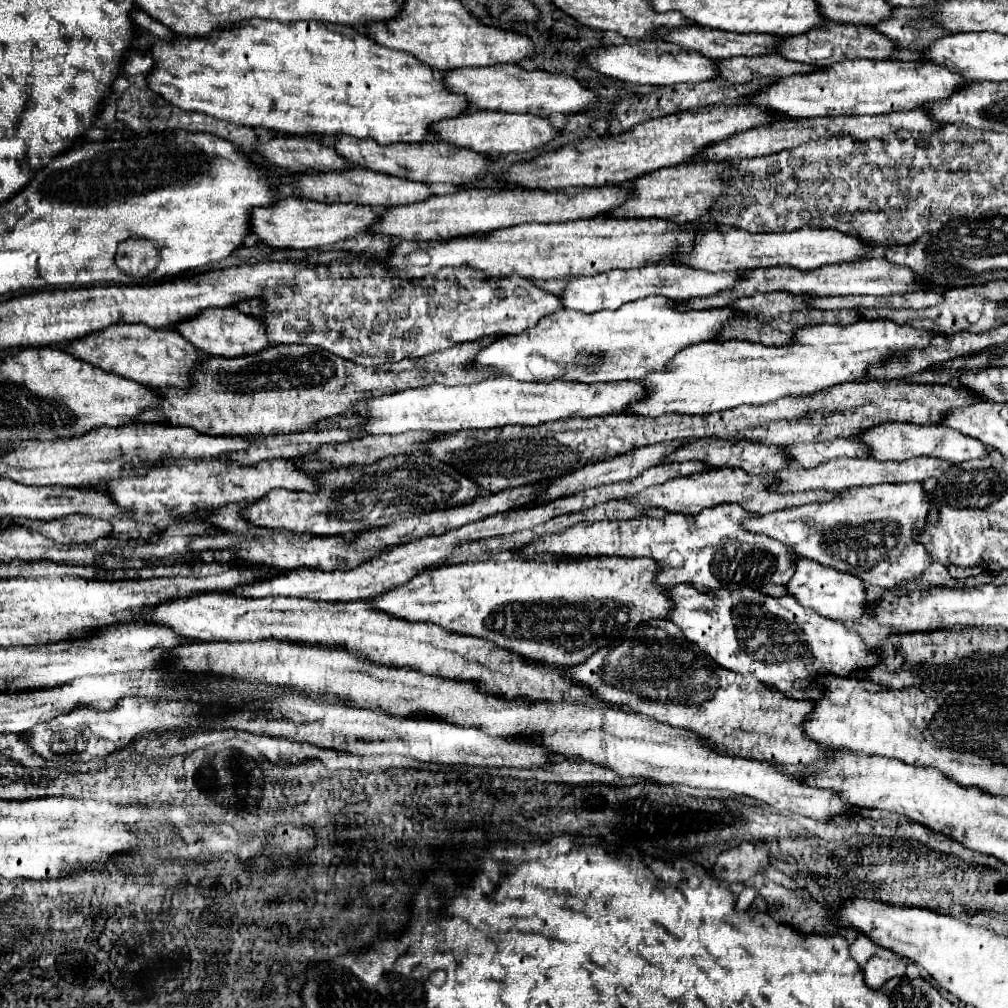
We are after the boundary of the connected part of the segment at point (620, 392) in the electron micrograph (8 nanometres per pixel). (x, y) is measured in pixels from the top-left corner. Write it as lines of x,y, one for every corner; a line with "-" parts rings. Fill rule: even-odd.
510,376
482,380
470,386
442,386
432,384
424,388
410,388
404,392
360,400
356,406
368,418
362,426
366,434
400,434
410,430
428,432
460,432
470,428
504,428
508,424
538,426
566,418
594,418
608,414
624,414
632,404
644,400
648,388
642,382
604,382
582,384
574,380
554,382
520,382

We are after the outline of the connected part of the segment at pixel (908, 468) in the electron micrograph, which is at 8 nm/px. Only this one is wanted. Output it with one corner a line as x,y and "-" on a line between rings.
838,458
830,460
826,464
820,464
818,468
804,470
804,468
786,468
786,472
776,472
778,480
782,480
782,488
786,492
798,492
798,490
846,490
846,488
860,488
860,486
876,486
876,484
900,484
900,482
924,482
928,478
940,478
950,470
950,462
946,460
934,460
934,458
914,458
904,462
880,462
874,458

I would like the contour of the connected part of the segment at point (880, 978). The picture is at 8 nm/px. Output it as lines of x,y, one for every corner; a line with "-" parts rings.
872,956
864,966
866,984
872,988
880,988
884,982
892,980
894,976
902,976
906,970
906,962
902,958
884,960
880,956

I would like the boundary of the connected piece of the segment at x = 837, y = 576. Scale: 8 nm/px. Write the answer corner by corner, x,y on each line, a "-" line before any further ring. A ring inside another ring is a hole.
800,558
796,574
792,576
790,584
786,586
788,594
792,594
802,606
808,606
822,616
830,616
840,622
858,622
860,616
868,612
868,598
864,582
858,576
840,572
836,568
826,568
814,560

